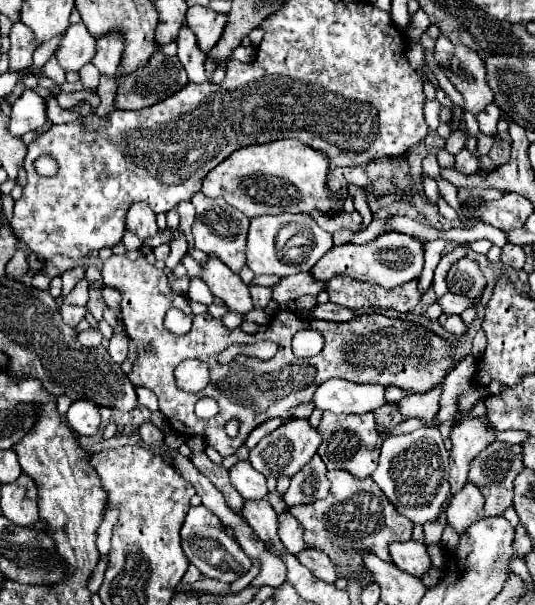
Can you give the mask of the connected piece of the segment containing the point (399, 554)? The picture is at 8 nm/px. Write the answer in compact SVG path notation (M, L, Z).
M403 541L403 543L391 543L389 553L393 563L403 569L405 573L411 573L415 577L421 577L429 567L431 559L427 555L427 547L419 541Z

